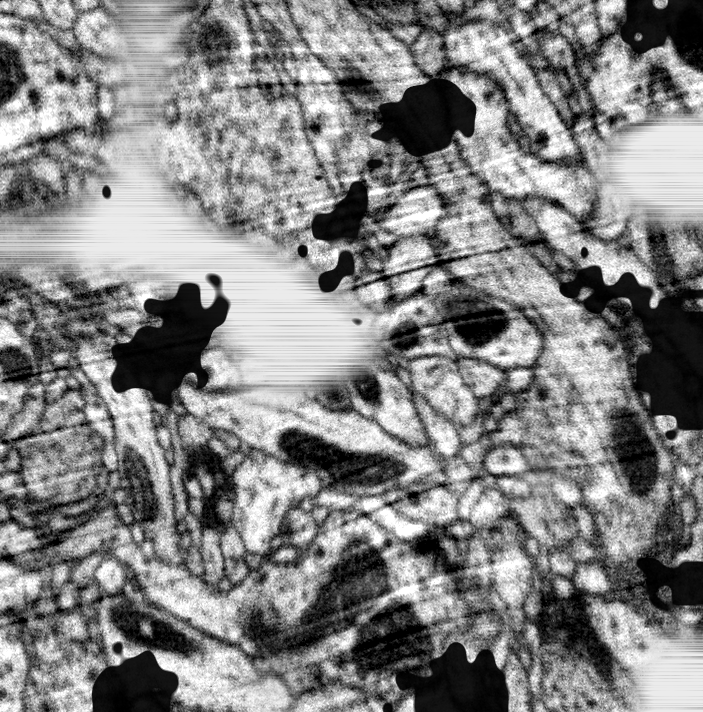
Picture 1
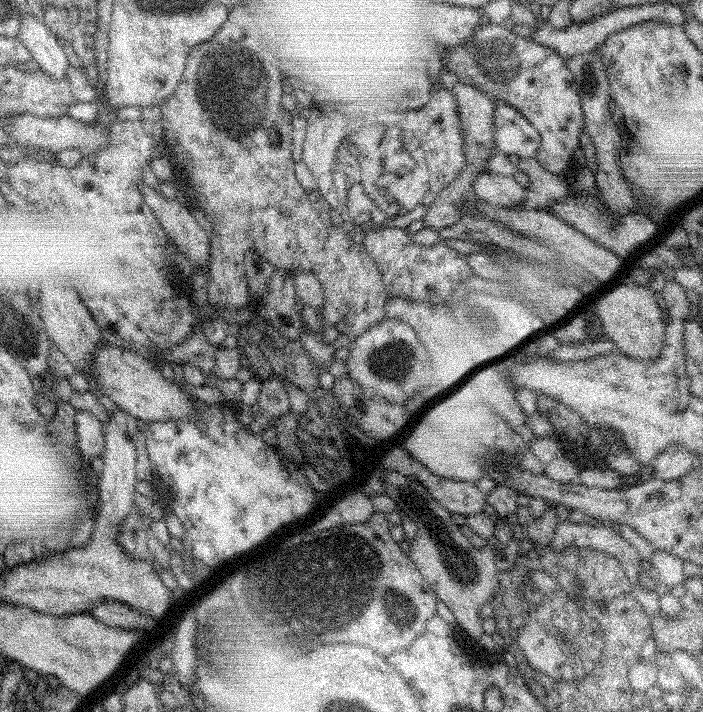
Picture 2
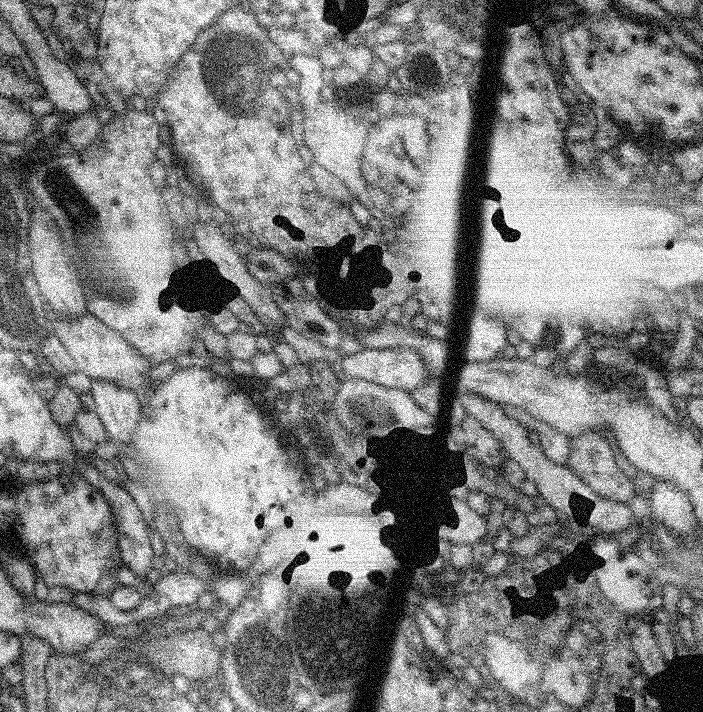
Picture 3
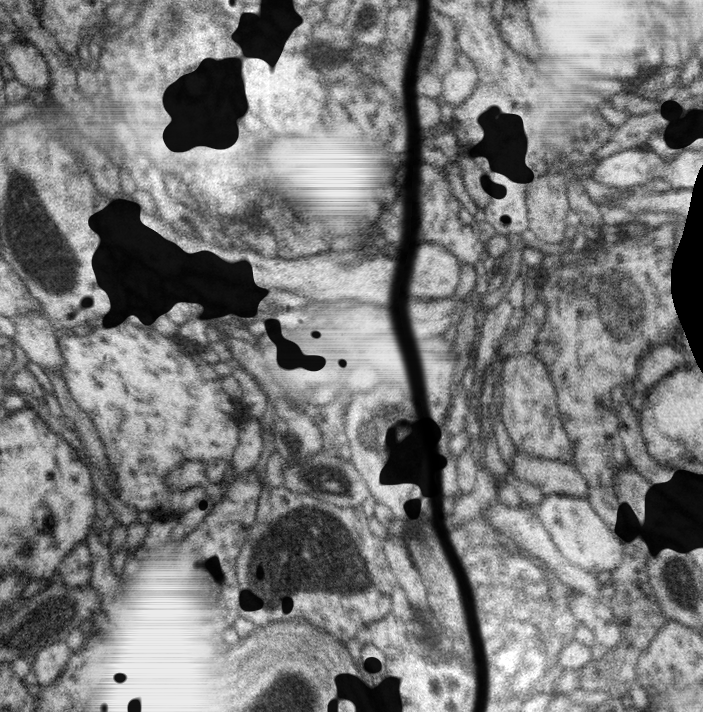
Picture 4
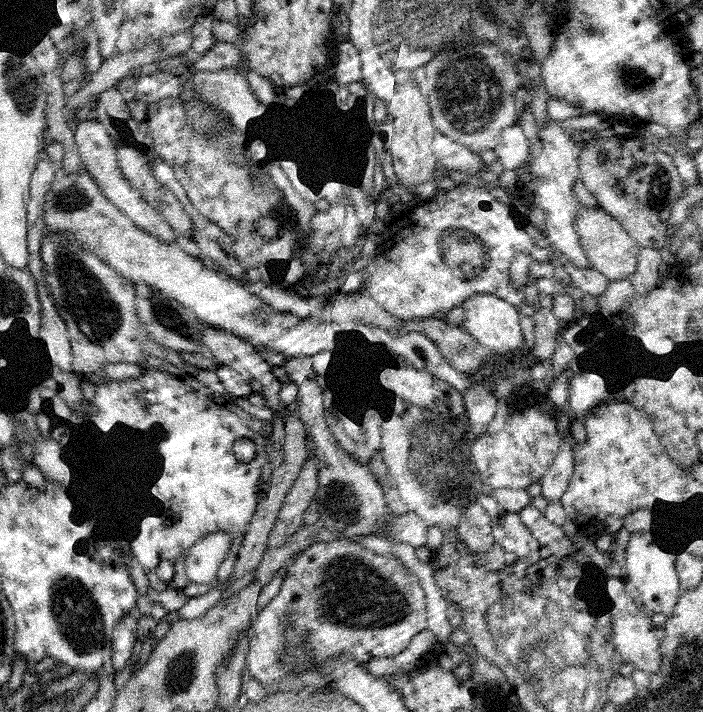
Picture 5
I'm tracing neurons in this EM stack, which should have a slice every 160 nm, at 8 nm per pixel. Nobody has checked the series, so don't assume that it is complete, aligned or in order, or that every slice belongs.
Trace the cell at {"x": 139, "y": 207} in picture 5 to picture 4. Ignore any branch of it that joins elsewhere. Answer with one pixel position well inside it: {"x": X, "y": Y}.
{"x": 29, "y": 66}

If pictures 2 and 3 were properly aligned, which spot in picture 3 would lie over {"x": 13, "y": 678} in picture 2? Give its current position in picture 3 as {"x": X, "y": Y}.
{"x": 15, "y": 649}

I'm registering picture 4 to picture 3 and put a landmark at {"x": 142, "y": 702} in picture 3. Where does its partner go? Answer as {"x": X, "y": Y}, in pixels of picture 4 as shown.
{"x": 83, "y": 657}

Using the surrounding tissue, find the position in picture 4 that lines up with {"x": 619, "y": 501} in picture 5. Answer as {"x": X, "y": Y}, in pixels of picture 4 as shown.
{"x": 532, "y": 465}

